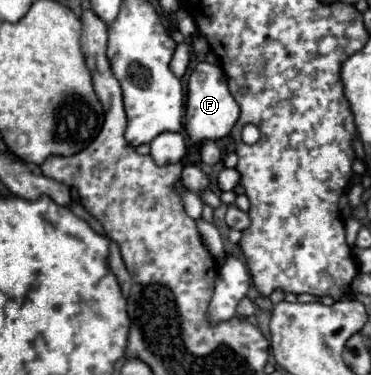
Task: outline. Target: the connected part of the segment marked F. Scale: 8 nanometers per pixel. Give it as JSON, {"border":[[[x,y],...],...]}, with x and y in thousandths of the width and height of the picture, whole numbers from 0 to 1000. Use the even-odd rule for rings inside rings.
{"border":[[[542,163],[509,205],[504,221],[504,291],[499,291],[499,344],[515,381],[536,392],[547,376],[585,376],[623,355],[633,323],[644,317],[644,280],[612,237],[612,211],[590,173]]]}

